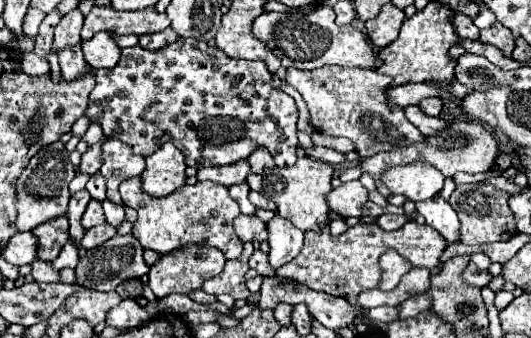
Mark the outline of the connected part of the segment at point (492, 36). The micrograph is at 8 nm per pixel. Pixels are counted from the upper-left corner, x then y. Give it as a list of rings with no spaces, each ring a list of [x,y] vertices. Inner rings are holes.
[[[498,22],[492,28],[486,28],[486,30],[480,32],[480,42],[496,46],[498,50],[502,50],[504,56],[512,56],[512,50],[514,50],[512,32],[506,26],[498,24]]]

